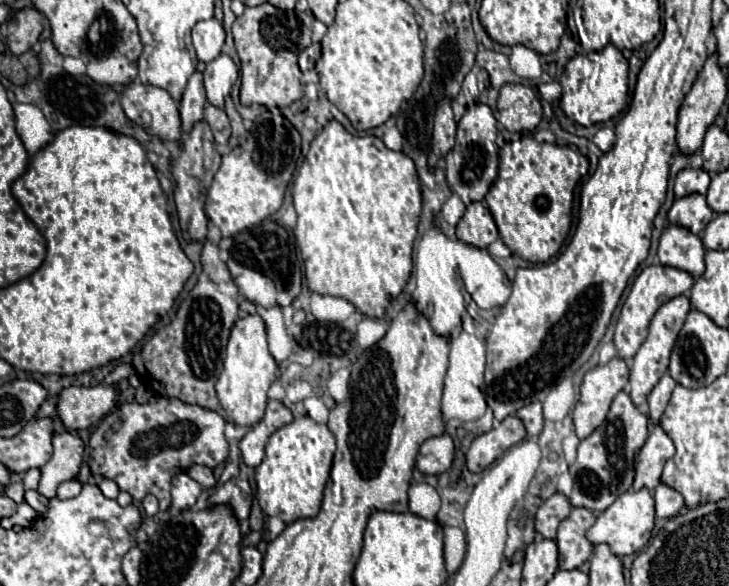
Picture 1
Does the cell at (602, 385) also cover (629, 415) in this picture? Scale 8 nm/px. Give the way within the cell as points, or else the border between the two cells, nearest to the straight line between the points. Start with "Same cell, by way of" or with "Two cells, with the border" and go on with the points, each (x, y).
Two cells, with the border (581, 440), (589, 437), (602, 425), (606, 420), (614, 397), (620, 391), (628, 389)

